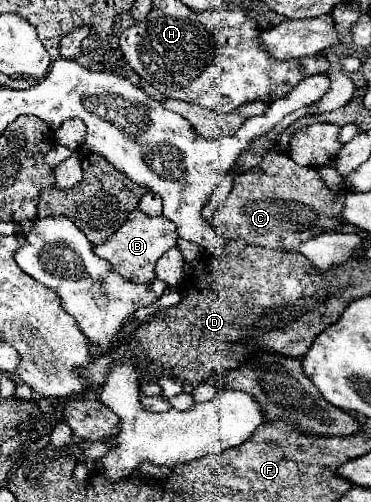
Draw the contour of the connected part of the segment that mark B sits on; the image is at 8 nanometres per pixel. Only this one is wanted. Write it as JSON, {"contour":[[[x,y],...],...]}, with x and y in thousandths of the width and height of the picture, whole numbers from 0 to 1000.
{"contour":[[[358,418],[348,426],[342,442],[305,470],[294,470],[272,490],[256,490],[256,506],[267,506],[267,514],[299,522],[299,530],[342,558],[391,566],[418,554],[418,522],[472,486],[477,486],[472,446],[456,434],[445,434],[439,426],[396,430],[380,418]]]}

